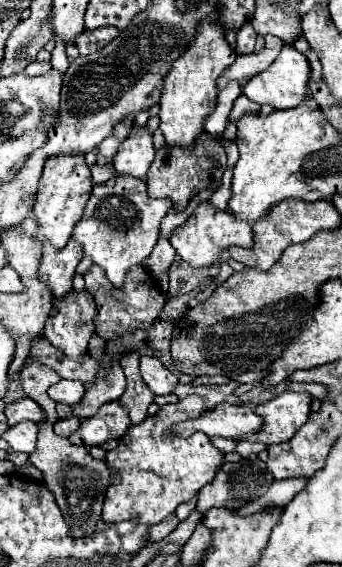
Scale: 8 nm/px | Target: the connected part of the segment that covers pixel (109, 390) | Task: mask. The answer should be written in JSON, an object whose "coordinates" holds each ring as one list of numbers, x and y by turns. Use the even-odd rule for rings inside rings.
{"coordinates":[[112,364,112,368,106,374,106,378,100,378,98,382,94,382,86,390,84,398,76,406,72,406,74,416,80,418,80,420,88,418,88,416,94,416,102,404,118,400,124,392,126,392,124,372,122,372,120,364]]}

